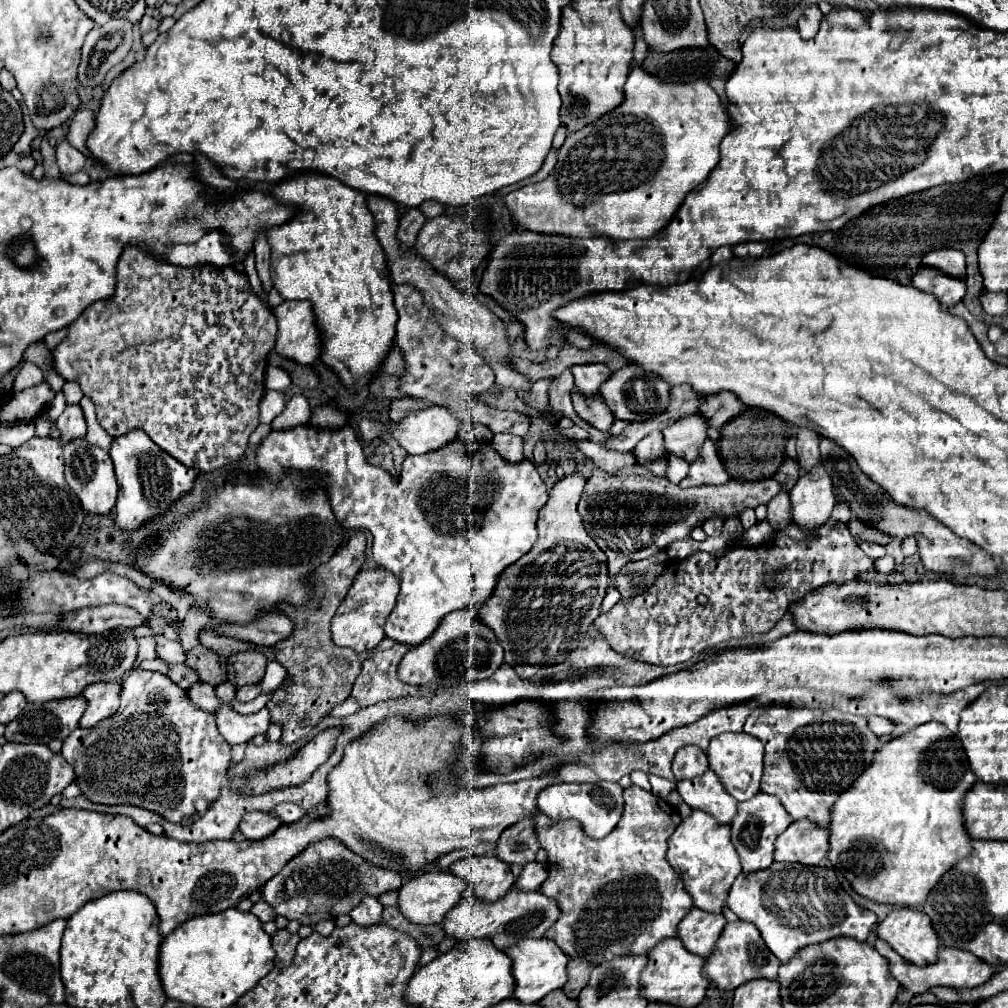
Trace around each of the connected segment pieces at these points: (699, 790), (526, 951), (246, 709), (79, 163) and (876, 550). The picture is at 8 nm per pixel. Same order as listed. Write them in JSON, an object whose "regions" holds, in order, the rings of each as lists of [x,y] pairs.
{"regions":[[[[707,770],[697,778],[677,782],[677,792],[689,808],[707,812],[719,824],[731,824],[737,814],[737,800],[725,792],[713,770]]],[[[547,938],[541,940],[519,940],[519,944],[513,944],[505,950],[505,954],[513,962],[513,978],[515,978],[515,1000],[525,1004],[535,1004],[543,996],[547,996],[553,990],[563,988],[567,982],[567,962],[569,958],[559,950],[559,946]]],[[[259,694],[255,700],[251,700],[251,702],[241,702],[241,700],[237,700],[237,698],[233,698],[231,702],[229,702],[229,706],[235,710],[235,712],[239,712],[239,714],[255,714],[255,712],[259,712],[267,702],[269,702],[269,698],[271,698],[273,694]]],[[[63,140],[57,146],[57,164],[61,172],[79,172],[87,164],[87,158],[77,148],[73,148],[67,140]]],[[[859,544],[859,548],[871,558],[871,560],[877,560],[877,558],[883,558],[885,556],[885,548],[879,546],[879,544]]]]}

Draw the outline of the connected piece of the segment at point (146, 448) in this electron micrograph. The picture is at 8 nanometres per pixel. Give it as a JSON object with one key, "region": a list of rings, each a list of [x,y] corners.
{"region":[[[133,430],[127,432],[125,436],[115,438],[109,454],[119,484],[119,498],[113,520],[115,526],[123,532],[135,532],[153,518],[163,516],[175,500],[193,490],[195,480],[199,476],[199,470],[187,468],[175,458],[171,458],[165,450],[161,450],[155,442],[151,442],[143,430]]]}

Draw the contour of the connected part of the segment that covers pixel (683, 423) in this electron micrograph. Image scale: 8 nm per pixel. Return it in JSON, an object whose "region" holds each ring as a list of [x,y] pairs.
{"region":[[[691,414],[675,420],[663,428],[665,452],[679,456],[687,462],[695,460],[701,444],[707,440],[707,424],[699,414]]]}

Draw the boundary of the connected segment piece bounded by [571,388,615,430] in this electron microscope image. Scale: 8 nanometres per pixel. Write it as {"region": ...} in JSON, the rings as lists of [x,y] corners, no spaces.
{"region":[[[573,388],[571,400],[573,400],[573,408],[579,414],[579,418],[591,424],[593,428],[607,430],[613,424],[615,416],[607,408],[607,404],[603,404],[601,396],[581,396],[579,390]]]}

